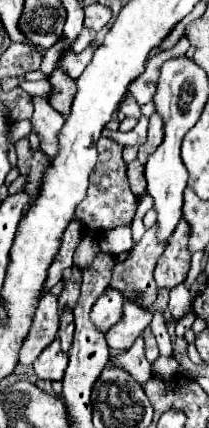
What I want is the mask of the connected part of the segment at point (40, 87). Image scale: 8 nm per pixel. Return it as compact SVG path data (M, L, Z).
M23 82L21 88L25 92L29 92L31 96L39 96L39 98L49 98L51 92L53 92L51 84L29 84L29 82Z

